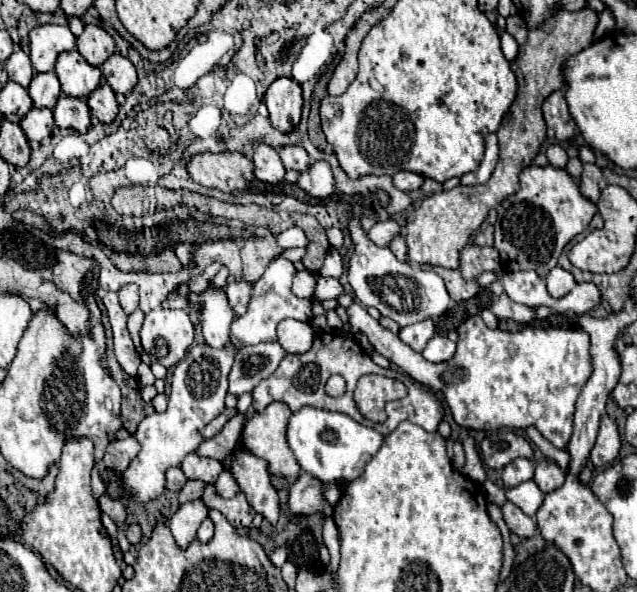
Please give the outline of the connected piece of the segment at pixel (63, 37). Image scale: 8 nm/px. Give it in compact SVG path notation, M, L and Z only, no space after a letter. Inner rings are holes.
M40 25L30 31L30 59L36 73L54 71L60 53L76 49L76 37L68 25Z

